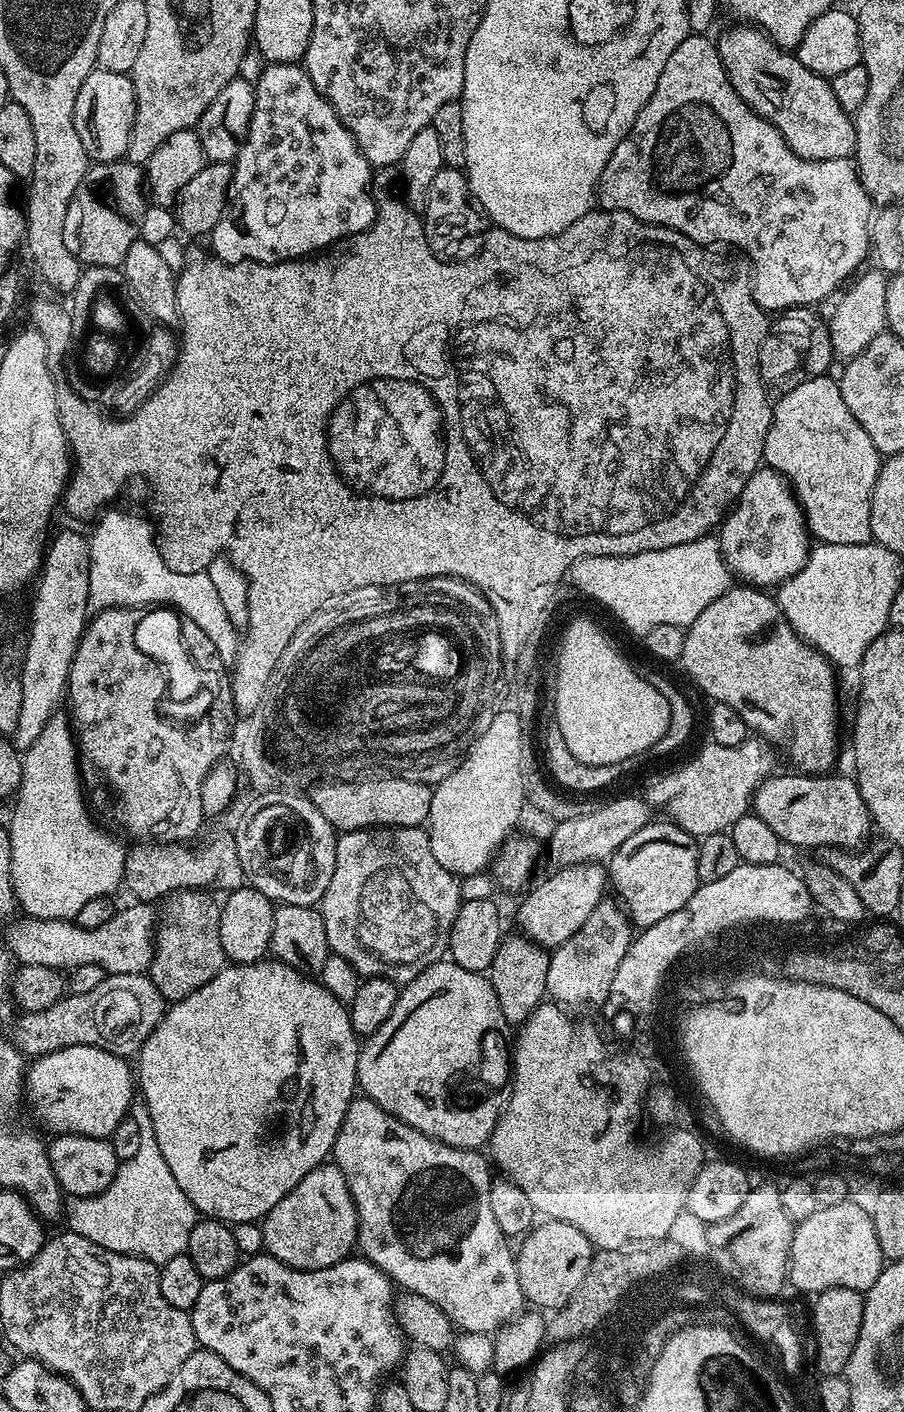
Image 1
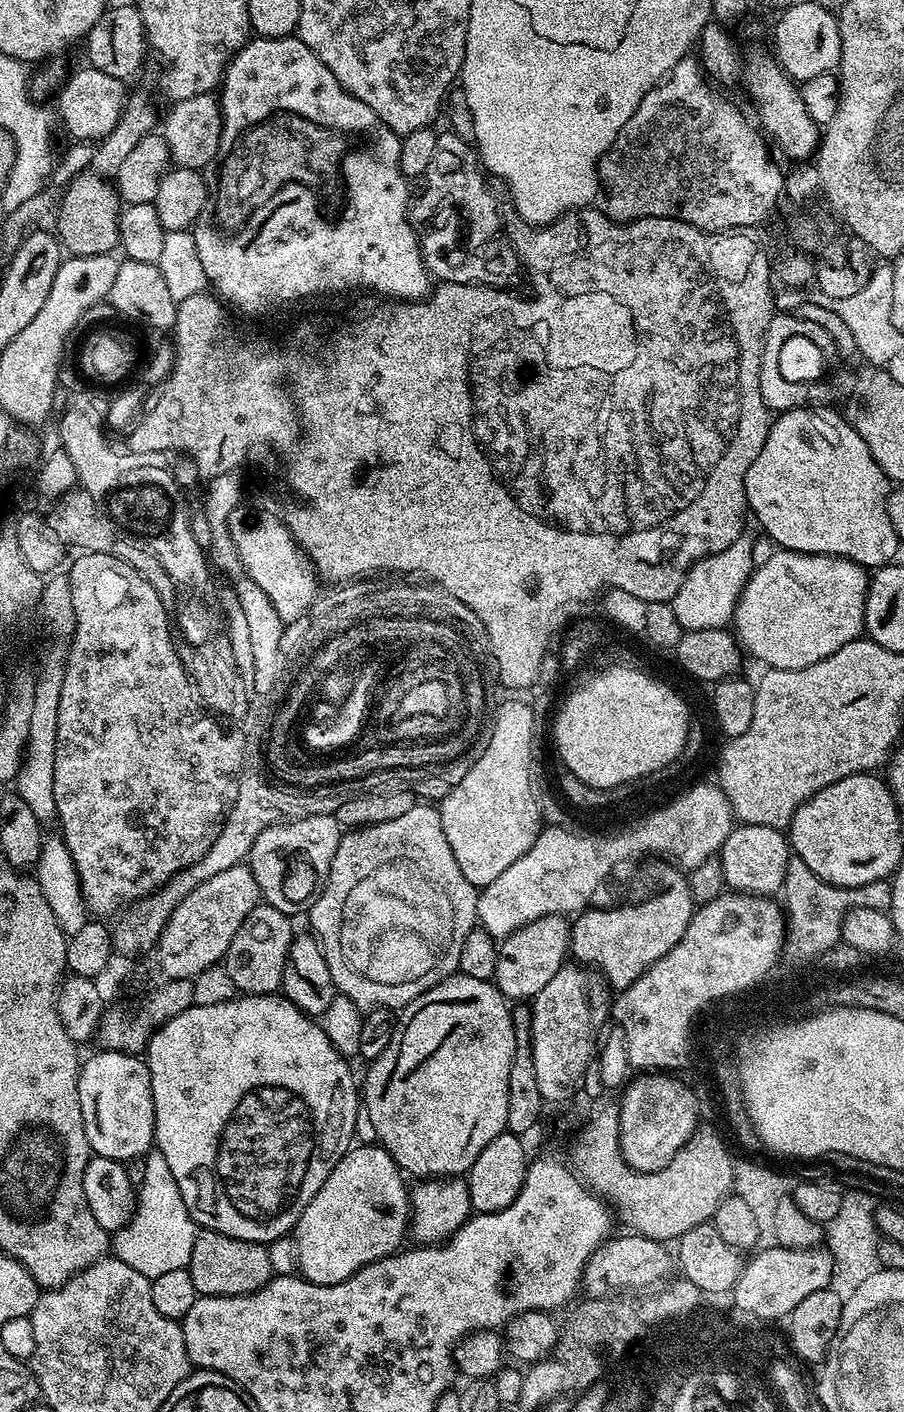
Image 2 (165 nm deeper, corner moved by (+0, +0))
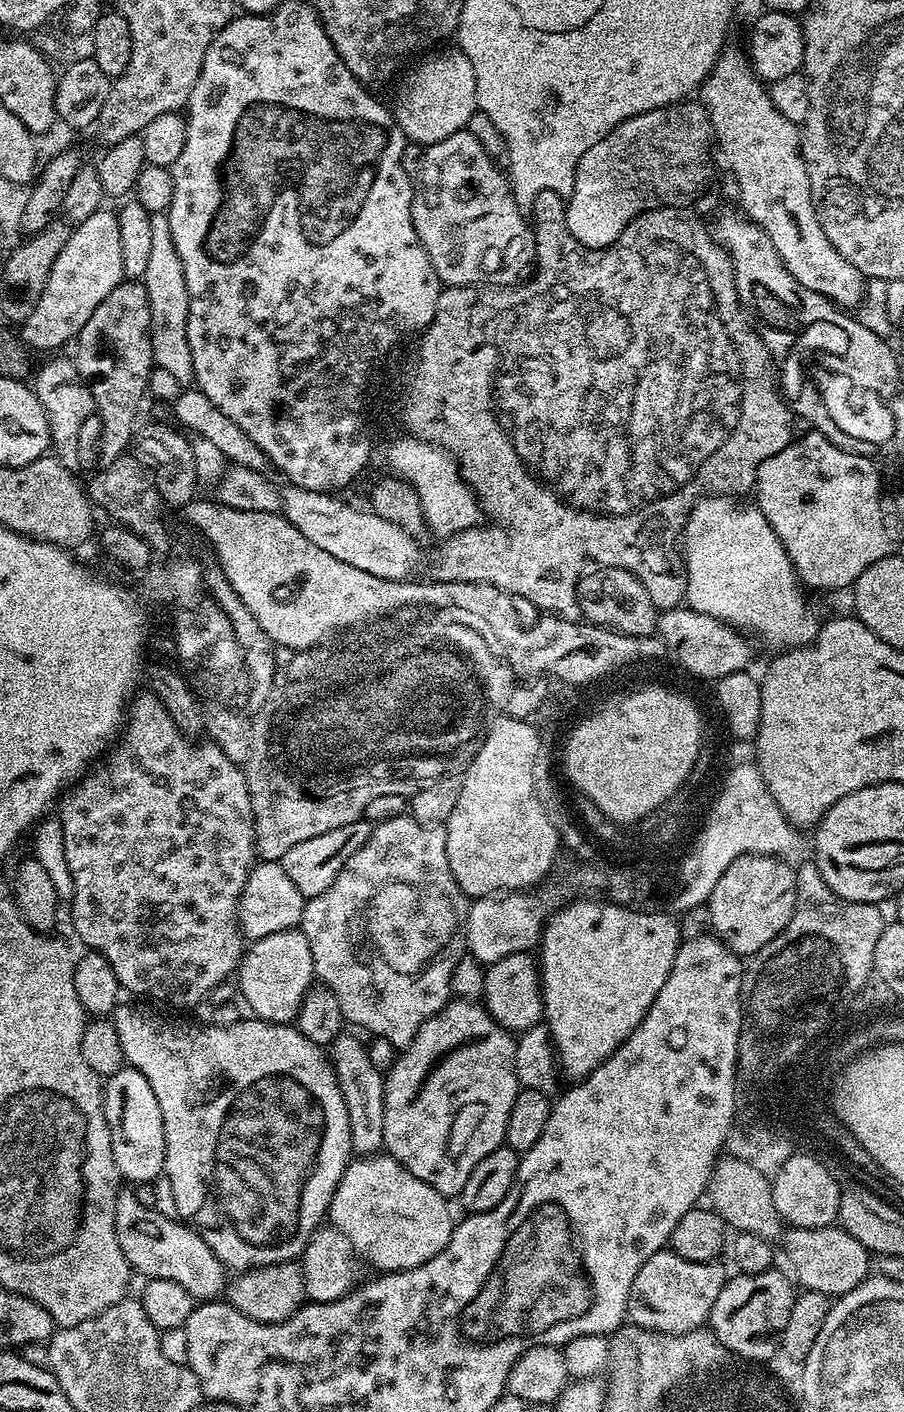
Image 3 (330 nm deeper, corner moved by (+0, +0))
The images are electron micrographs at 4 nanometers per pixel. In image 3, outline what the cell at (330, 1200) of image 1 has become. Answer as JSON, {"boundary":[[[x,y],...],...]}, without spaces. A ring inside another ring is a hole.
{"boundary":[[[373,1154],[349,1163],[326,1216],[331,1227],[349,1239],[365,1265],[373,1264],[381,1273],[401,1272],[430,1262],[448,1245],[454,1227],[448,1204],[441,1192],[426,1186],[422,1178],[414,1178],[393,1156]]]}

